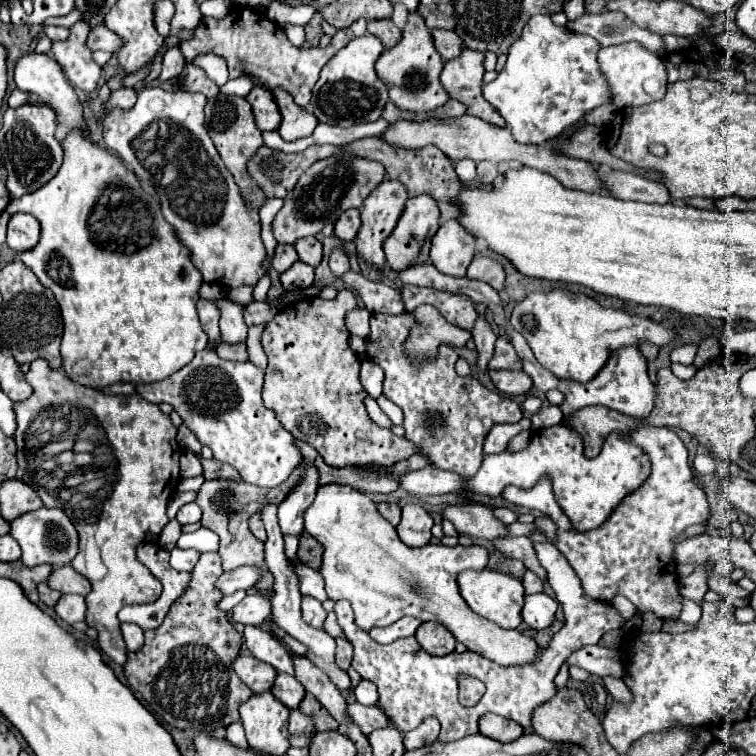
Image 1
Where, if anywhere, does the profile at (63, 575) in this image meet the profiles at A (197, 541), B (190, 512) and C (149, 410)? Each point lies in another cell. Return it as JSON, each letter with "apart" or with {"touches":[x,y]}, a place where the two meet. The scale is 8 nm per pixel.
{"A":"apart","B":"apart","C":{"touches":[84,577]}}

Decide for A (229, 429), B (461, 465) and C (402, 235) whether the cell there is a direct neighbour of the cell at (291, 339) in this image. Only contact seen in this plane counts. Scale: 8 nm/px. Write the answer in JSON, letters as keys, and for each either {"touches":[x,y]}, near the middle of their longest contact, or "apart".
{"A":{"touches":[273,411]},"B":{"touches":[412,443]},"C":"apart"}

